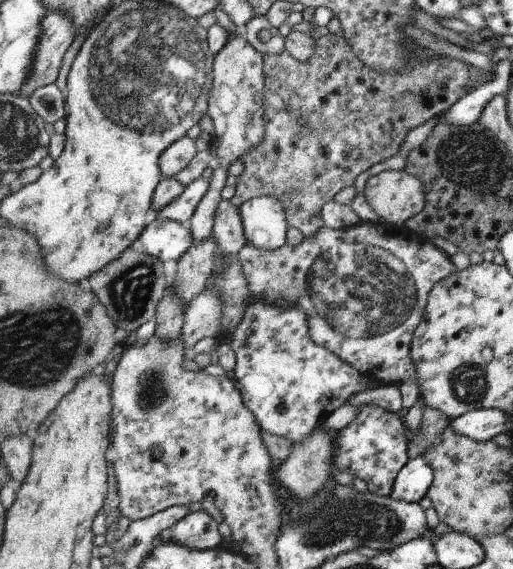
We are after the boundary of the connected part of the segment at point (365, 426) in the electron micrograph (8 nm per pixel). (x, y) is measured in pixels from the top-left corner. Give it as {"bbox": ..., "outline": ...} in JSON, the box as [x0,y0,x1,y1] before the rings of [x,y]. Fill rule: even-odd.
{"bbox":[333,404,410,497],"outline":[[[376,404],[361,405],[358,416],[338,431],[333,455],[338,472],[361,478],[368,485],[369,492],[389,497],[393,493],[397,475],[410,460],[404,424],[396,416],[396,412],[390,412]]]}

